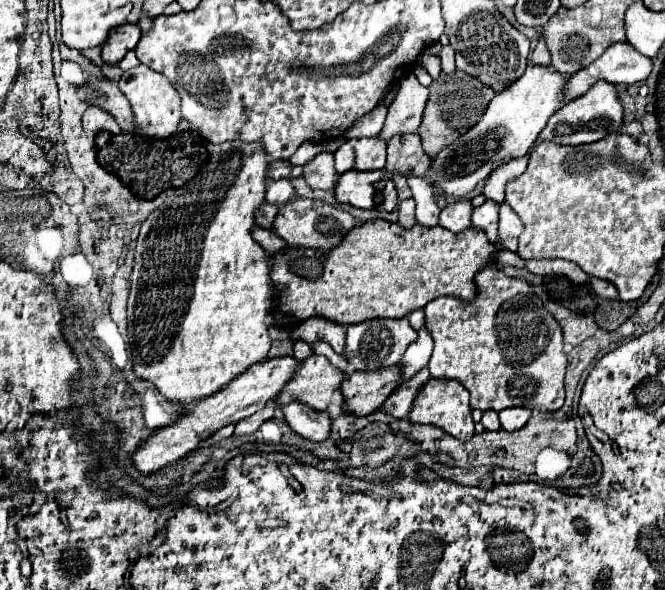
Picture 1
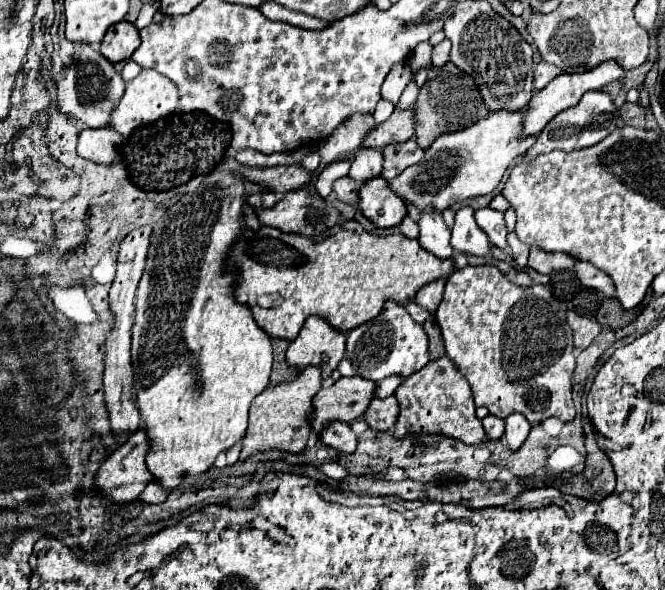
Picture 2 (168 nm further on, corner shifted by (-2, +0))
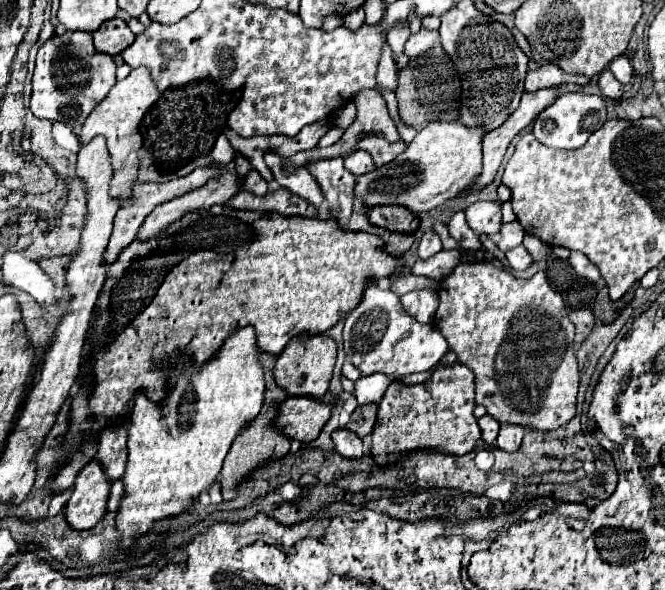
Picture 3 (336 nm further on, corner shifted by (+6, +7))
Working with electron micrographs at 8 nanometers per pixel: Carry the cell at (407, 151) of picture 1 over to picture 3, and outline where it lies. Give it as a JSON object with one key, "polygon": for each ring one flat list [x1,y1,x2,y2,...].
{"polygon":[[367,136,367,138,363,138,363,140,355,146,355,150,365,150,365,152,369,152,369,154,373,156,377,168,389,164,389,162,391,162,393,158,397,158,405,148,407,148,407,144,405,144,403,140,391,144,391,142,385,142,385,138,379,138,379,136]]}

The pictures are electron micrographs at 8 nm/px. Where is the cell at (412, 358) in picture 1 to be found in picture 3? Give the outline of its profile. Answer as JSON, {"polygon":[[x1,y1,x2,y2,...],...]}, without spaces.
{"polygon":[[371,374,363,376,361,380,355,382,355,398,359,404,365,402,379,402,381,396,385,394,391,378,385,378,383,374]]}

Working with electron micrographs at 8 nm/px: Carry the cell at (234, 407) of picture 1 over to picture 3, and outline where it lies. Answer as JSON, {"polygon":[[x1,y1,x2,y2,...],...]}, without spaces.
{"polygon":[[95,458,77,474,71,498,65,504,65,518,75,530,93,528,107,514,111,480]]}

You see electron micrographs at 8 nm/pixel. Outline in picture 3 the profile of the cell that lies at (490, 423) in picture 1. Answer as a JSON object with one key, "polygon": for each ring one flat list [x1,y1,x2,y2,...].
{"polygon":[[485,414,479,418,479,426,481,426,481,434,483,434,483,440,489,444,489,446,495,446,495,438,497,438,497,432,499,432,499,422]]}

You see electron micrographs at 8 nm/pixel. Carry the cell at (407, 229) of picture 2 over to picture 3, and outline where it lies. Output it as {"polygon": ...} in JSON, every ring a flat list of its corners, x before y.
{"polygon":[[389,232,385,244,387,244,387,252,389,252,389,254,401,256,401,254,405,254,405,252,411,248,411,244,413,244,413,234]]}

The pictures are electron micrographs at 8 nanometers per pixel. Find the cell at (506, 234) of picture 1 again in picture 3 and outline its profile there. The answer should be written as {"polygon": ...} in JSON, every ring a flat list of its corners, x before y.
{"polygon":[[521,244,515,246,515,248,511,248,511,250,507,250,507,252,505,252,505,258,507,258,507,262,509,262,509,266,511,266,513,270,525,270,527,266,533,264,529,252,527,252]]}

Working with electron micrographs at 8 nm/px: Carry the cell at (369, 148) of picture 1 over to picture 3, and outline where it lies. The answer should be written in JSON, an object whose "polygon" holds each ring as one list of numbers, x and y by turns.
{"polygon":[[355,150,351,152,347,158,345,158,345,168,355,174,355,176,361,176,361,174,367,174,369,170,375,170,375,164,373,164,373,158,369,154,365,154,363,150]]}

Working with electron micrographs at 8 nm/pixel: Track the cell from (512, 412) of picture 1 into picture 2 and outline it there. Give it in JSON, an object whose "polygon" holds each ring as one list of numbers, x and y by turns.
{"polygon":[[513,413,505,419,505,435,503,441,509,445,511,451,521,449,521,445,525,443,527,435,529,435,529,421,525,421,525,417,521,417,519,413]]}

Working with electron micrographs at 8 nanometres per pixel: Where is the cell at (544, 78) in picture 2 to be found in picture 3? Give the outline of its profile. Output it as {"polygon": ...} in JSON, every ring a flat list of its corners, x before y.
{"polygon":[[537,66,535,70,527,72,525,78,525,90,527,92,535,92,539,88,547,88,547,86,557,86,557,84,565,84,565,82,577,82,577,84,589,84,589,78,585,76,569,76,563,70,559,70,557,66]]}

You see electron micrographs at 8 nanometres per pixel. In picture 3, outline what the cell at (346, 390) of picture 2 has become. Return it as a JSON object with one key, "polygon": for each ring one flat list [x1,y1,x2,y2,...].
{"polygon":[[287,398,277,412,277,428,291,440,311,442,331,418,333,406,335,400,323,402,319,398]]}

